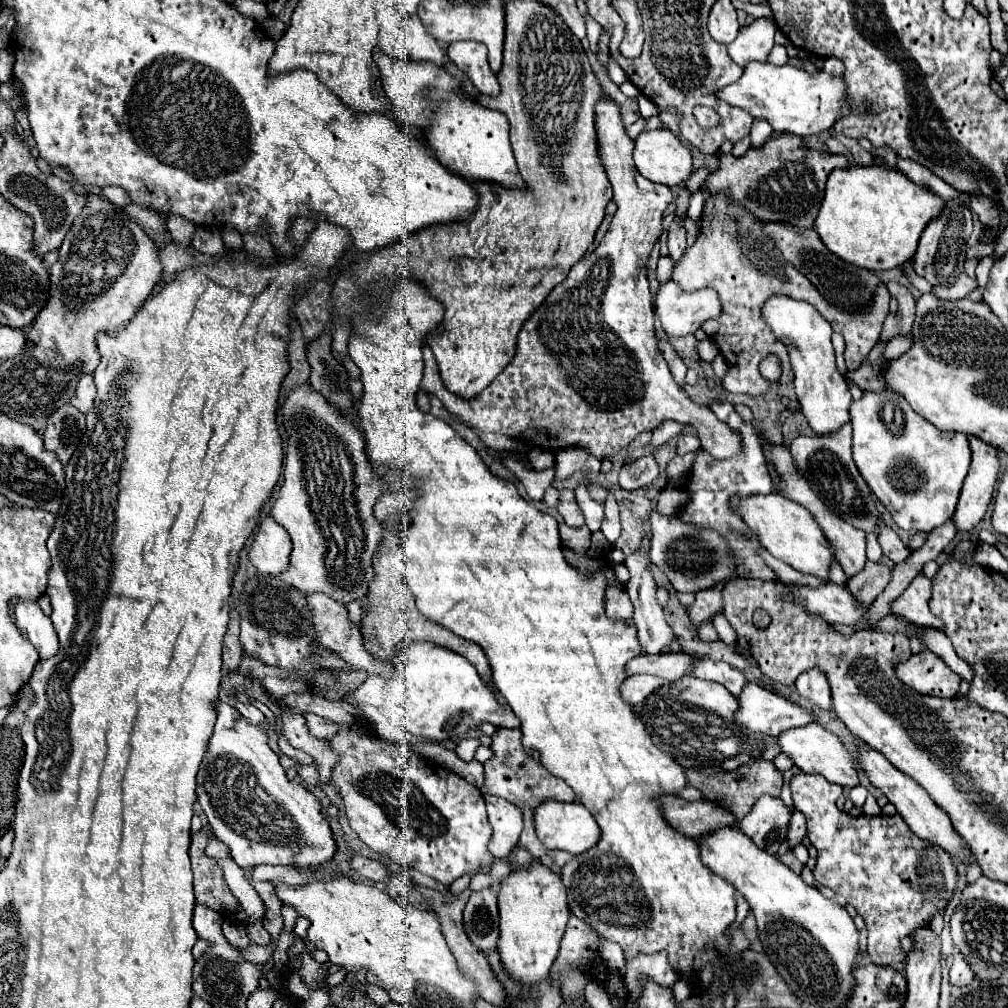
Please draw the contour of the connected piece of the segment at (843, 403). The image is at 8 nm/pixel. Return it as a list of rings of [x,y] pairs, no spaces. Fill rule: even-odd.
[[[771,295],[761,309],[761,317],[765,325],[773,331],[773,335],[787,347],[791,369],[795,375],[795,395],[801,403],[803,415],[809,421],[809,427],[821,435],[837,431],[843,423],[849,421],[851,393],[845,377],[835,365],[835,351],[831,345],[833,329],[829,321],[811,303],[787,295]]]

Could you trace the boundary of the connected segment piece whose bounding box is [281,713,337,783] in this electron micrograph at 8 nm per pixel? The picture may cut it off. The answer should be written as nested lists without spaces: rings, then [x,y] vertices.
[[[281,713],[281,717],[283,717],[283,735],[289,739],[289,743],[295,749],[313,757],[319,767],[321,782],[328,783],[331,778],[331,769],[337,764],[337,755],[333,755],[327,749],[327,743],[323,739],[315,739],[309,735],[303,715]]]

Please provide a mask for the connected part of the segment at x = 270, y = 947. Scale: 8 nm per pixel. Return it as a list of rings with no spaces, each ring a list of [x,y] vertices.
[[[271,941],[265,947],[249,947],[249,951],[241,951],[241,955],[247,959],[247,961],[253,961],[253,963],[267,963],[271,959],[271,953],[276,949],[276,945]]]

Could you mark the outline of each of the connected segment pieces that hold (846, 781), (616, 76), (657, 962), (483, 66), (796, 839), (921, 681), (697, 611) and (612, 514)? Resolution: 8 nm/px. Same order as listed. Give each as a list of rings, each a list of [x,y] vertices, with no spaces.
[[[809,723],[805,727],[783,731],[775,741],[777,741],[781,753],[785,753],[795,763],[795,767],[799,771],[823,775],[829,783],[837,783],[843,789],[859,785],[859,777],[857,777],[857,769],[855,769],[855,759],[845,751],[841,741],[833,733],[825,731],[821,725]]]
[[[609,57],[609,63],[607,63],[609,67],[607,67],[607,73],[609,73],[609,77],[611,77],[611,81],[615,83],[615,85],[623,85],[625,81],[627,81],[627,77],[625,77],[625,73],[623,73],[623,69],[621,67],[617,67],[617,63]]]
[[[665,951],[653,953],[653,955],[639,953],[637,957],[629,959],[627,961],[627,971],[625,971],[625,981],[635,983],[639,973],[649,975],[651,979],[655,979],[657,983],[661,983],[665,987],[671,987],[675,983],[675,979],[677,979],[677,973],[669,965],[669,959],[667,959]]]
[[[455,41],[447,47],[449,59],[471,79],[471,83],[483,95],[497,95],[499,83],[495,73],[489,69],[485,45],[473,41]]]
[[[793,809],[793,817],[789,821],[789,829],[787,829],[787,839],[789,839],[789,847],[793,847],[795,843],[801,843],[801,839],[807,833],[807,825],[805,825],[805,815],[799,809]]]
[[[921,651],[911,655],[905,663],[895,667],[897,679],[909,689],[925,695],[935,695],[941,699],[953,699],[959,691],[961,677],[945,665],[933,651]]]
[[[717,583],[715,587],[711,589],[705,589],[705,591],[699,591],[695,593],[695,603],[687,607],[689,611],[689,617],[691,621],[695,623],[695,627],[705,621],[705,619],[711,619],[711,615],[715,611],[721,611],[723,609],[723,603],[721,603],[721,589],[723,589],[723,583]]]
[[[611,493],[607,495],[607,503],[604,504],[604,520],[601,531],[609,543],[615,543],[621,534],[619,507]]]

